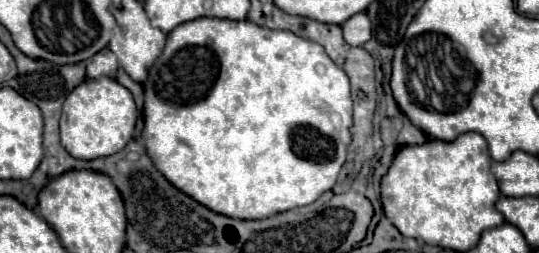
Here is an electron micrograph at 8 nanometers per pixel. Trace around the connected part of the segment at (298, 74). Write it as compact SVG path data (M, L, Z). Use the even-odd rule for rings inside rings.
M194 19L178 25L166 41L162 57L152 65L150 77L144 83L144 131L142 139L146 151L154 161L156 169L176 187L182 189L188 197L208 207L214 213L232 217L232 219L266 219L270 215L290 211L314 203L326 191L330 191L338 179L342 165L346 163L346 149L352 143L352 97L350 83L346 73L326 55L322 45L302 39L292 31L276 31L260 27L252 21L230 21L230 19Z

